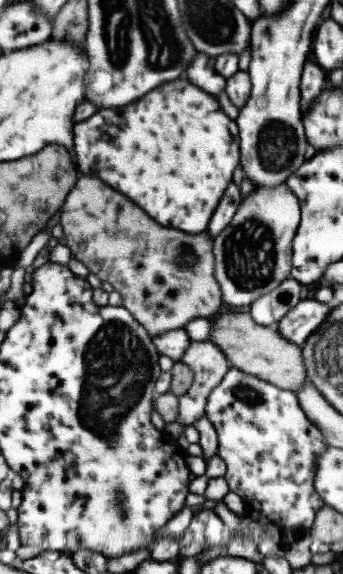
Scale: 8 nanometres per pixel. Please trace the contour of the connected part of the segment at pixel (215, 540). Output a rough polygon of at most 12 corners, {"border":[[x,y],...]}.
{"border":[[212,509],[193,516],[179,543],[180,558],[225,543],[223,518]]}

